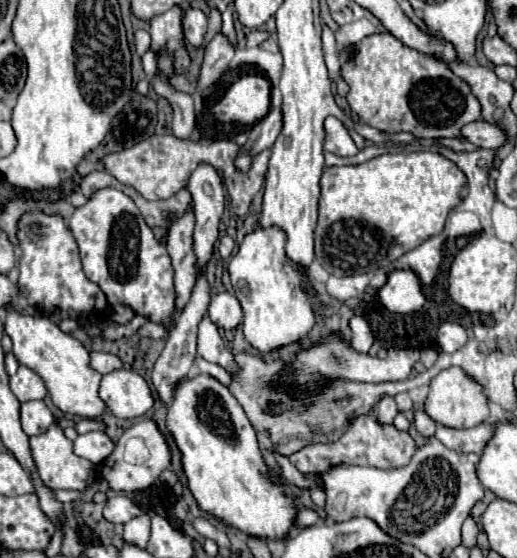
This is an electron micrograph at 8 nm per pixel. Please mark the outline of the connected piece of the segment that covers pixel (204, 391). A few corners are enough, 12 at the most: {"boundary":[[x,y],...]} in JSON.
{"boundary":[[210,375],[166,423],[206,515],[272,541],[296,501],[252,423]]}

